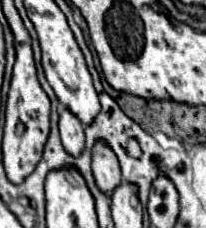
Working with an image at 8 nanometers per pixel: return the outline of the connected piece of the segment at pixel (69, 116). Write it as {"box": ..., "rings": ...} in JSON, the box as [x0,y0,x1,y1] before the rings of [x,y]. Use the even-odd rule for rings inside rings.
{"box":[59,107,85,157],"rings":[[[63,107],[59,113],[59,131],[61,131],[61,141],[63,141],[65,151],[77,157],[79,151],[83,151],[85,147],[83,123],[67,107]]]}

